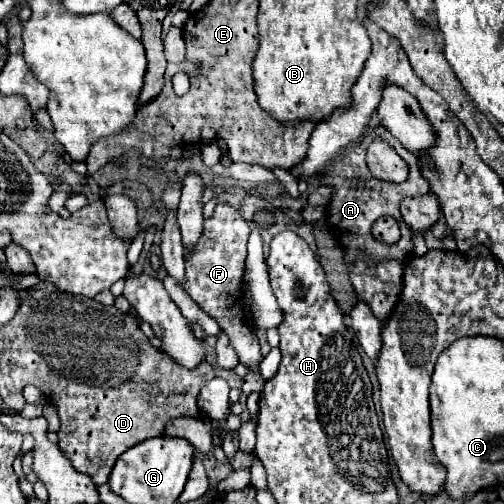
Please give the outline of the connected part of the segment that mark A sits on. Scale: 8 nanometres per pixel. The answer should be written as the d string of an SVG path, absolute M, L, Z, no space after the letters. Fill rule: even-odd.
M381 124L369 128L369 132L361 138L361 142L357 146L353 146L341 158L337 158L333 164L329 164L323 170L323 178L325 180L321 180L321 184L333 188L331 200L327 204L327 222L329 222L329 228L331 228L333 236L337 238L339 246L345 252L343 258L345 258L345 264L347 266L351 266L351 262L359 254L365 256L365 258L369 258L369 260L373 258L373 260L399 260L399 262L405 262L413 254L411 230L407 228L407 224L403 224L403 218L401 218L401 212L399 212L399 204L401 204L403 198L425 196L429 192L429 188L427 188L427 182L423 180L423 176L419 176L417 158L411 152L407 152L407 148L395 136L391 136ZM375 136L381 136L387 144L391 144L395 148L395 152L409 164L409 176L407 176L405 182L393 184L393 182L383 182L383 180L371 176L371 172L369 172L369 168L365 164L365 152L367 152L369 142ZM381 216L393 216L399 222L399 228L401 228L399 242L385 244L385 242L379 242L379 240L373 238L371 226Z

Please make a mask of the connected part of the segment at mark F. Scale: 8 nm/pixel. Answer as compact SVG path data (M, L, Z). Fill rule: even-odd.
M219 202L215 206L211 218L207 218L205 224L203 224L203 232L201 232L199 244L195 244L195 248L191 252L183 252L183 258L185 258L185 282L183 282L183 290L197 302L197 306L207 316L217 320L221 330L229 336L231 346L237 350L241 364L247 364L249 368L253 368L261 360L261 352L259 352L259 340L257 340L253 328L247 328L247 318L245 318L243 272L245 272L245 258L247 258L247 236L249 236L249 226L243 220L243 216L235 208L231 208L229 204Z

